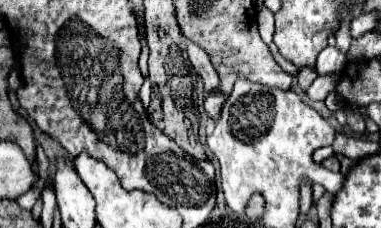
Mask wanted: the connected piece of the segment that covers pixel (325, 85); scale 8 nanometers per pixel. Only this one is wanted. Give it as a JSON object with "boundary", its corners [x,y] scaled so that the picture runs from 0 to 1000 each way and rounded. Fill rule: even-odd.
{"boundary":[[[856,325],[856,333],[835,333],[819,360],[819,377],[803,395],[803,421],[814,439],[850,439],[866,395],[877,395],[877,377],[871,377],[871,342]]]}

